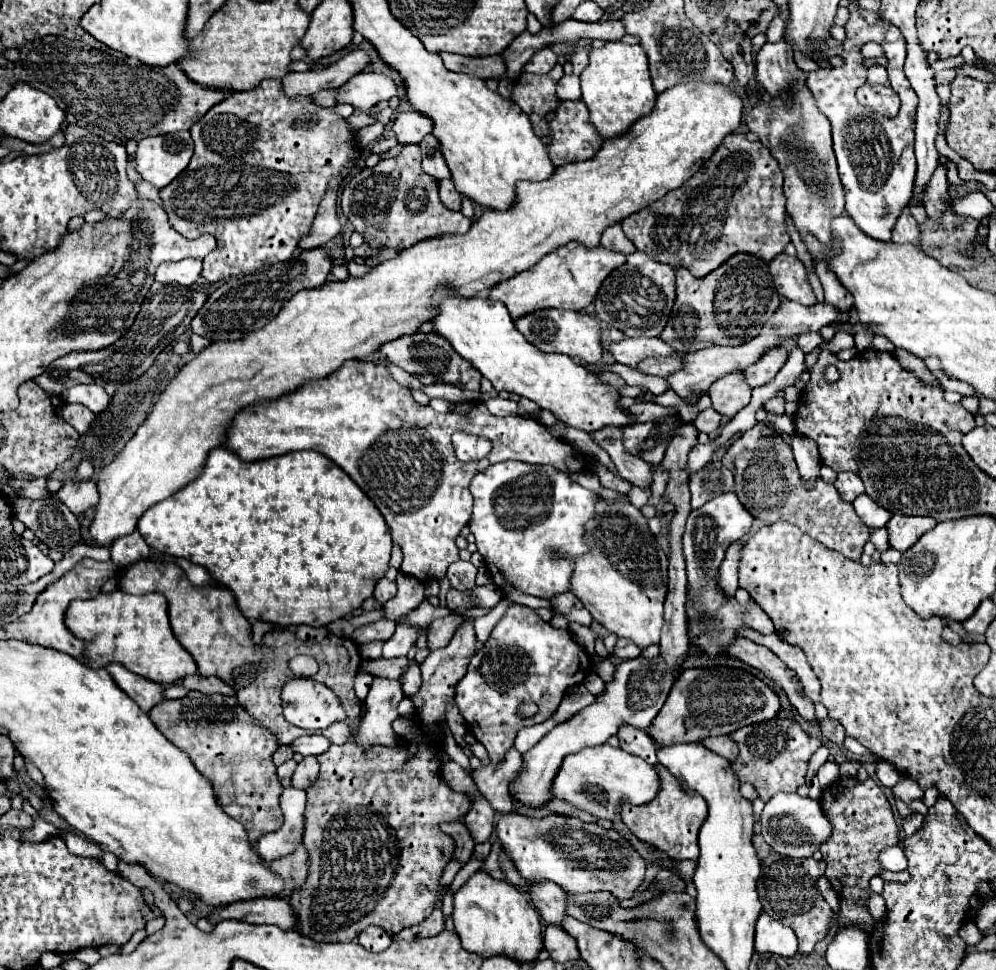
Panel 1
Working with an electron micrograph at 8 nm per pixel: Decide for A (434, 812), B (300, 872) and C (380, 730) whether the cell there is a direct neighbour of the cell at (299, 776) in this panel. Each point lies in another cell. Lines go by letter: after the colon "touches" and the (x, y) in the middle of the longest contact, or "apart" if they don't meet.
A: touches (318, 772)
B: apart
C: apart

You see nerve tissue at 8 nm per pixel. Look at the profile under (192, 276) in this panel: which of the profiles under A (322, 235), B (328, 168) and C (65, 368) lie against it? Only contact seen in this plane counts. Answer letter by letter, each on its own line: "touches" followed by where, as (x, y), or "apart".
A: apart
B: touches (201, 267)
C: touches (172, 282)

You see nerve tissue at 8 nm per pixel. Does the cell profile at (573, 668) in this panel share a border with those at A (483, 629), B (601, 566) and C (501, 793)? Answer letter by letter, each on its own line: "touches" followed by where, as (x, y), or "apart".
A: touches (495, 625)
B: apart
C: touches (504, 757)

